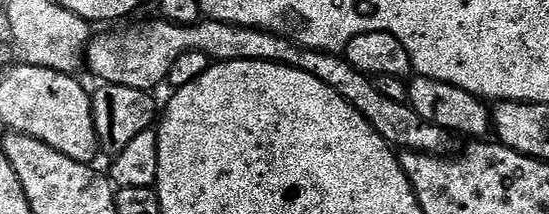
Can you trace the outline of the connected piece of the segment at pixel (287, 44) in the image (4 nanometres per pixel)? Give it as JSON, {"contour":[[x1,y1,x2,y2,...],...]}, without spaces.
{"contour":[[164,20,156,21,149,22,146,26,139,27,138,30,121,30,118,34,101,34,98,38,97,35,90,37,87,51,87,70,89,66,90,72,95,77,101,78,97,80,110,86,126,86,127,88,153,92,156,91,155,88,160,82,164,83,168,79,171,64,175,64,175,60,179,56,183,56,183,52,203,52,214,63,255,60,256,62,270,62,280,66,290,66,299,72,307,72,307,76,315,76,315,80,323,80,323,84,335,88,335,92,339,92,339,96,343,96,343,100,347,100,347,104,351,104,351,108,359,111,369,121,371,128,375,128,375,132,379,132,379,136,383,136,383,140,398,151,414,150,420,154,439,155,444,155,448,151,445,149,448,148,449,139,451,139,449,131,423,120,419,113,413,111,408,104,387,100,387,96,382,96,379,93,379,88,375,88,373,78,368,74,357,71,341,54,328,54,322,50,308,50,307,47,300,46,296,40,284,33,261,30,257,26,236,26,235,24,212,20,202,20,194,26,176,26]]}

